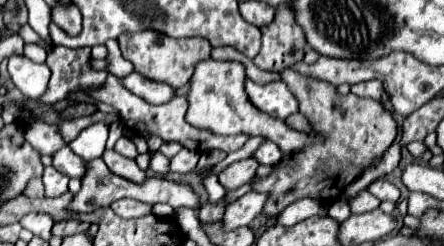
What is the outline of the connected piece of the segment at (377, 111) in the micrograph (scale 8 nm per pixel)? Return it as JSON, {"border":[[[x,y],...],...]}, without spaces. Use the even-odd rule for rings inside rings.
{"border":[[[291,67],[283,69],[281,81],[297,97],[299,111],[311,121],[313,131],[325,135],[327,139],[293,153],[289,169],[277,169],[255,185],[255,191],[271,195],[263,211],[267,215],[279,215],[287,205],[301,197],[315,197],[323,203],[333,203],[343,187],[373,165],[397,137],[397,123],[393,115],[375,99],[363,99],[353,93],[341,95],[335,85],[309,81],[307,77],[301,77],[301,73],[293,73]]]}

